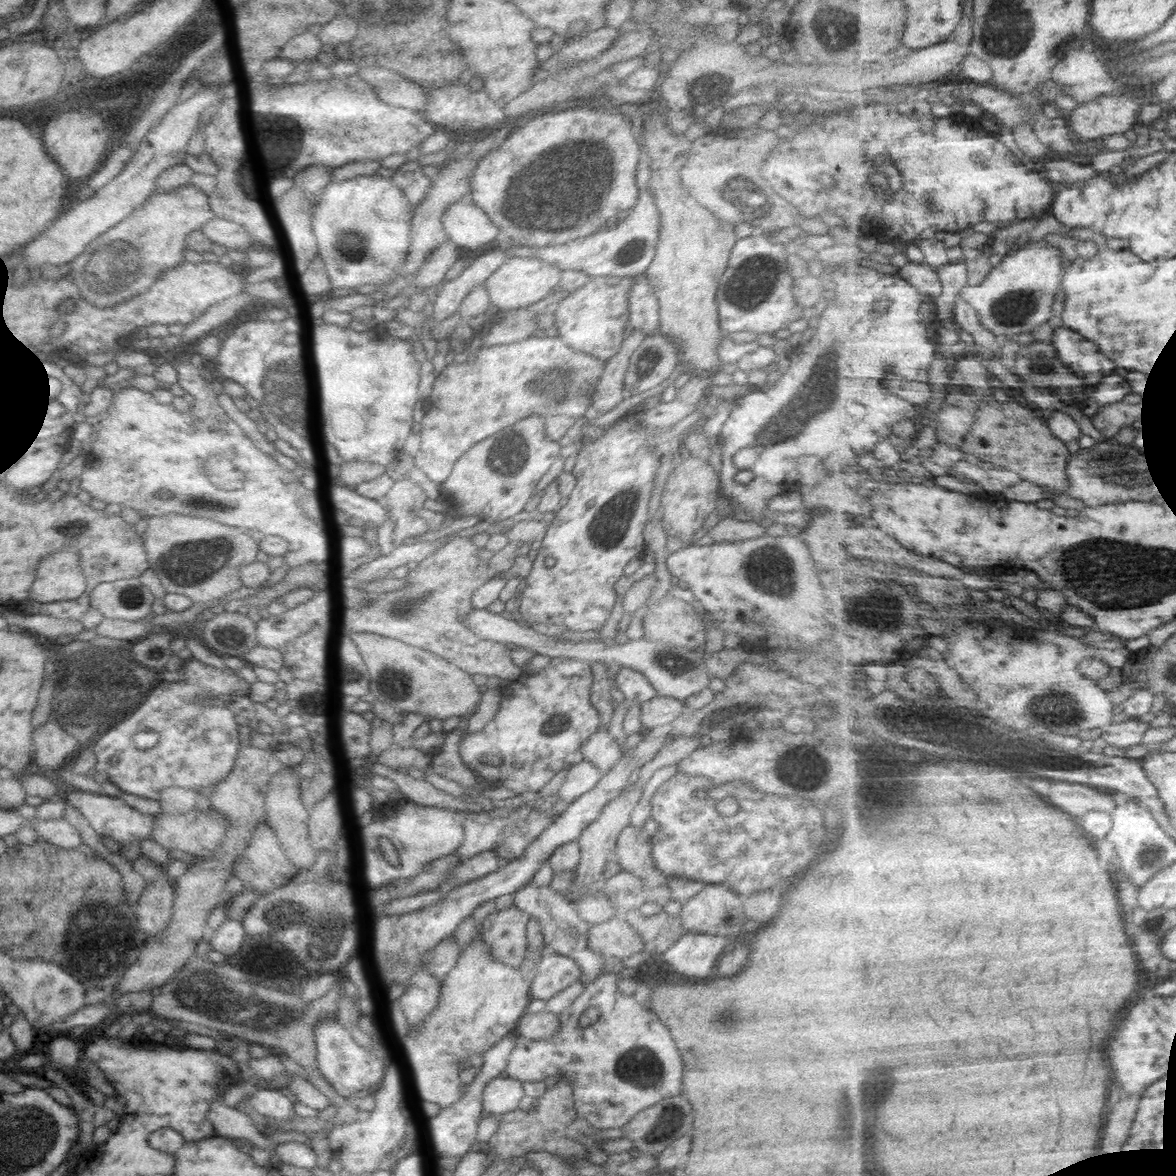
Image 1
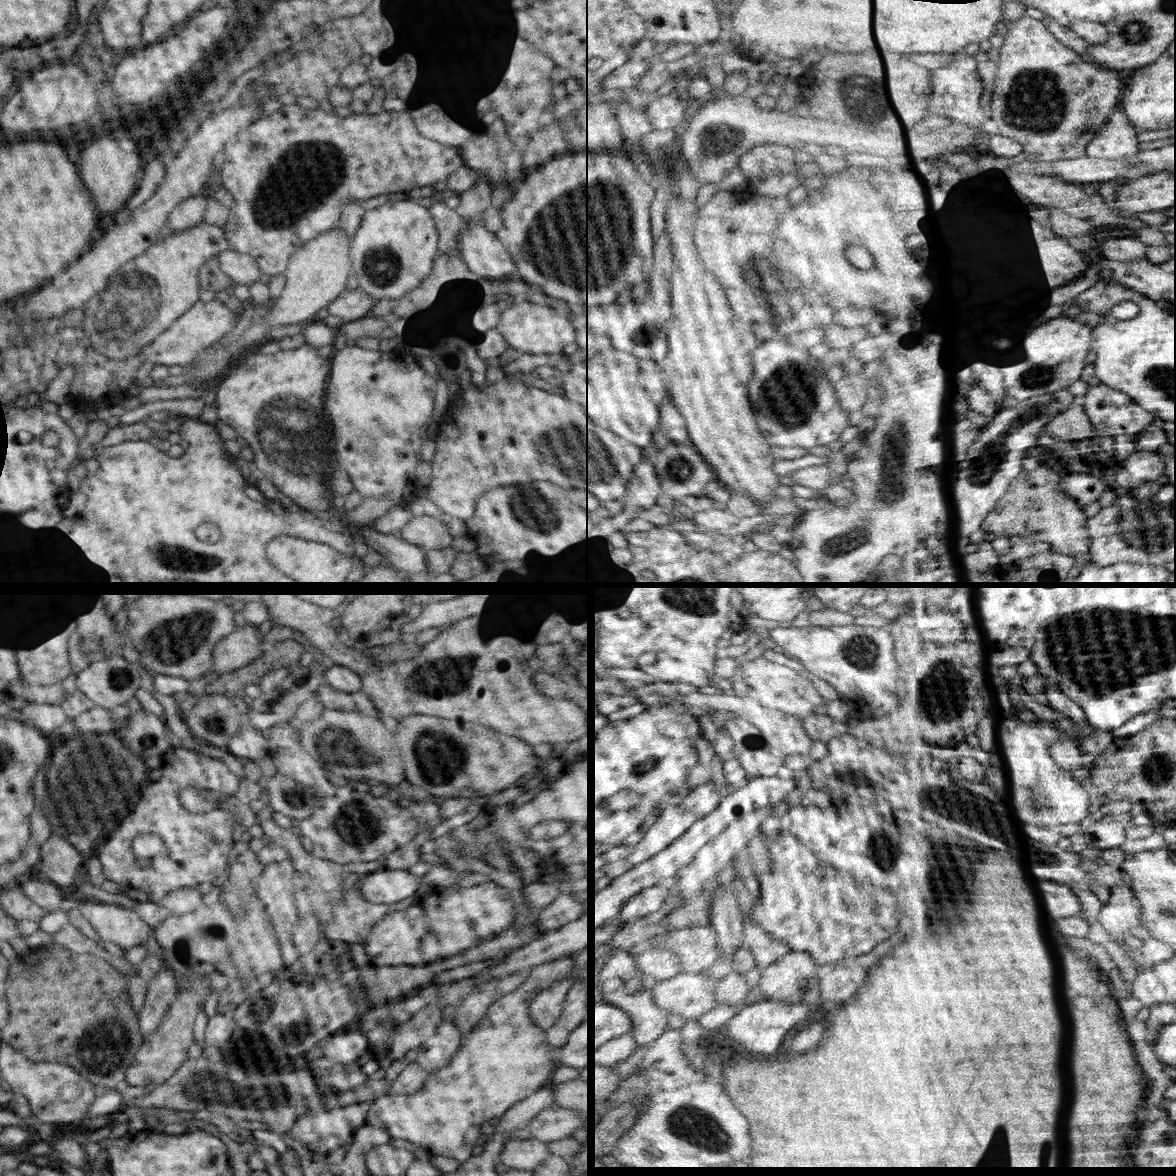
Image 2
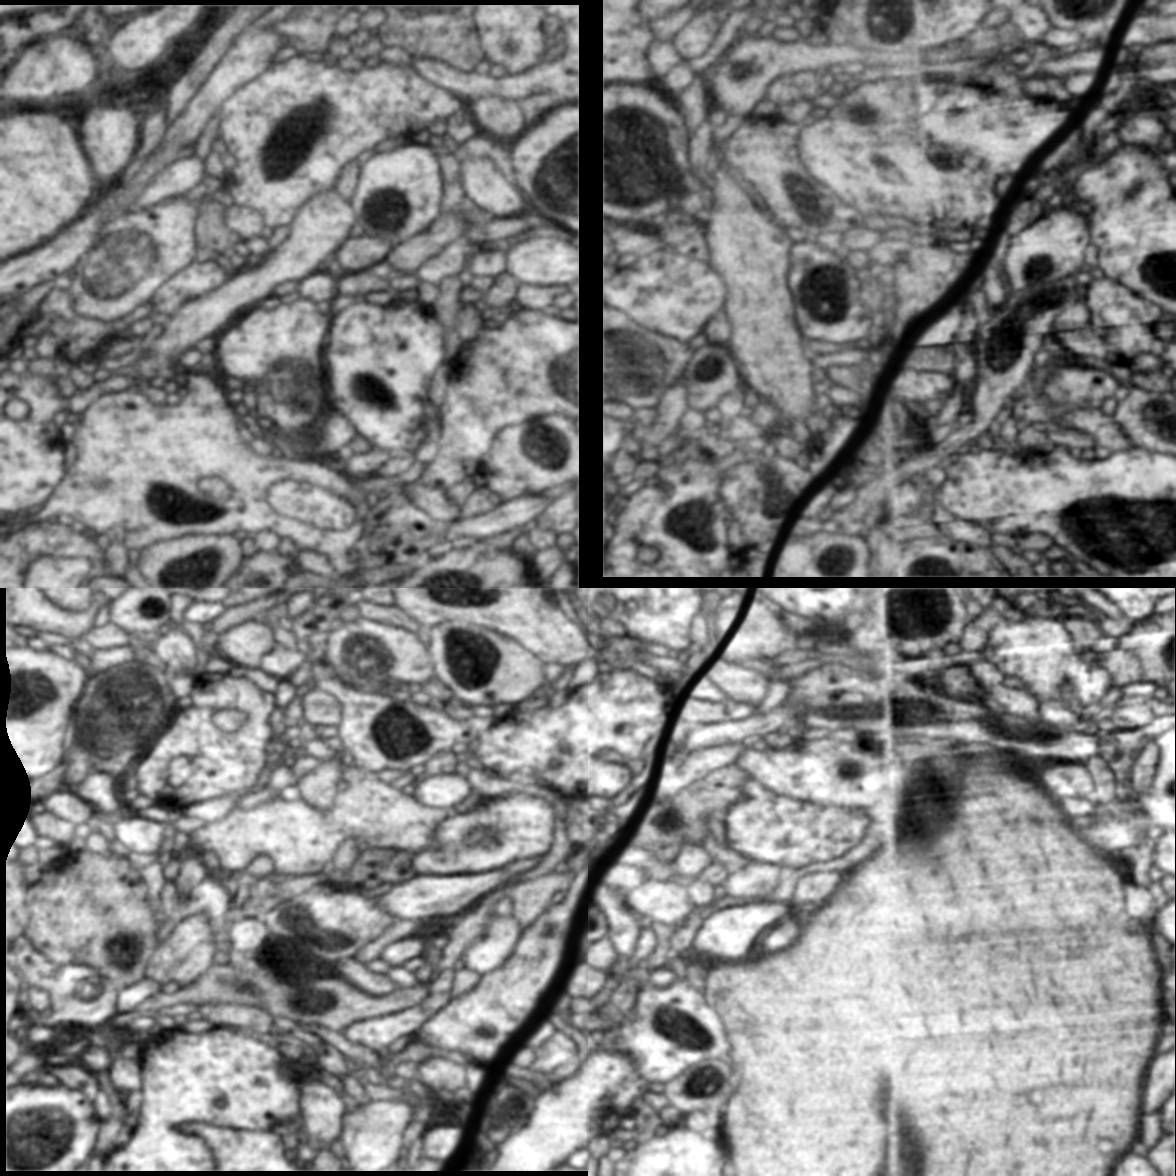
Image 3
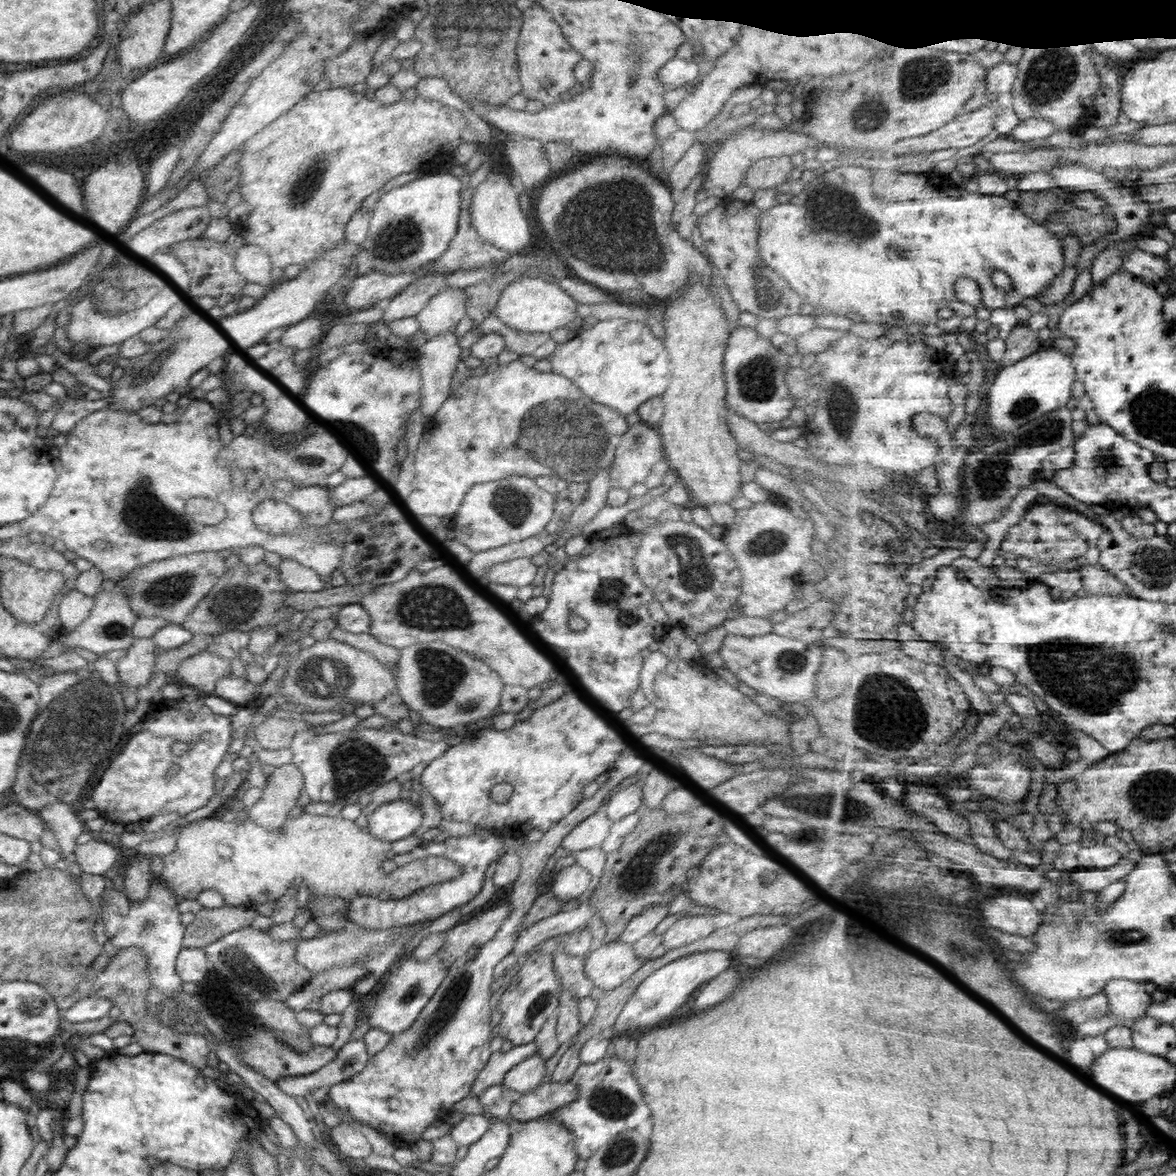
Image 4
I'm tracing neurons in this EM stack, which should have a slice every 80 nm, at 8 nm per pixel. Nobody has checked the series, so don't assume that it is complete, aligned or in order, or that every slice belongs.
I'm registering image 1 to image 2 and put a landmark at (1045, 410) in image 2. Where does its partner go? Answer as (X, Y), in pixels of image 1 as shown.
(1013, 351)

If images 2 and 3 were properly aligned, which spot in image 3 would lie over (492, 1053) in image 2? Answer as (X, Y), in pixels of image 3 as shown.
(547, 963)

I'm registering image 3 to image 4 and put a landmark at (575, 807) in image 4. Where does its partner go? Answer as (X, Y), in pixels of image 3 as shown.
(627, 781)

